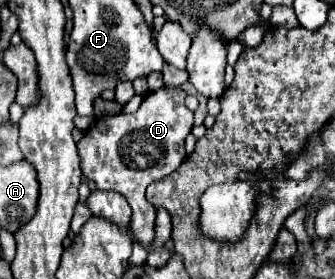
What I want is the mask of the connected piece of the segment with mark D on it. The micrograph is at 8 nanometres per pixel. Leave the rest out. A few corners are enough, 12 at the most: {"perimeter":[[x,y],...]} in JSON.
{"perimeter":[[185,90],[149,92],[77,142],[83,176],[125,196],[141,246],[155,240],[145,188],[185,160]]}

